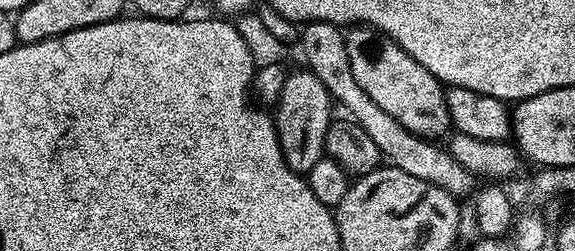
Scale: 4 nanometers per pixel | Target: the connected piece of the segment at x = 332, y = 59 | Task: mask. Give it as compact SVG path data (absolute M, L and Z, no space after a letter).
M311 22L300 29L299 47L305 55L304 67L327 86L330 96L338 105L346 108L351 120L367 132L368 137L375 142L381 151L382 157L392 167L412 174L414 178L423 178L423 182L431 182L431 186L439 186L447 190L447 194L458 198L472 197L475 192L475 178L455 158L451 158L446 147L439 148L438 143L430 142L424 136L417 136L407 130L387 110L375 106L371 102L371 94L363 94L363 86L355 82L355 74L351 74L351 62L347 59L347 46L345 45L345 32L338 25L331 22Z

